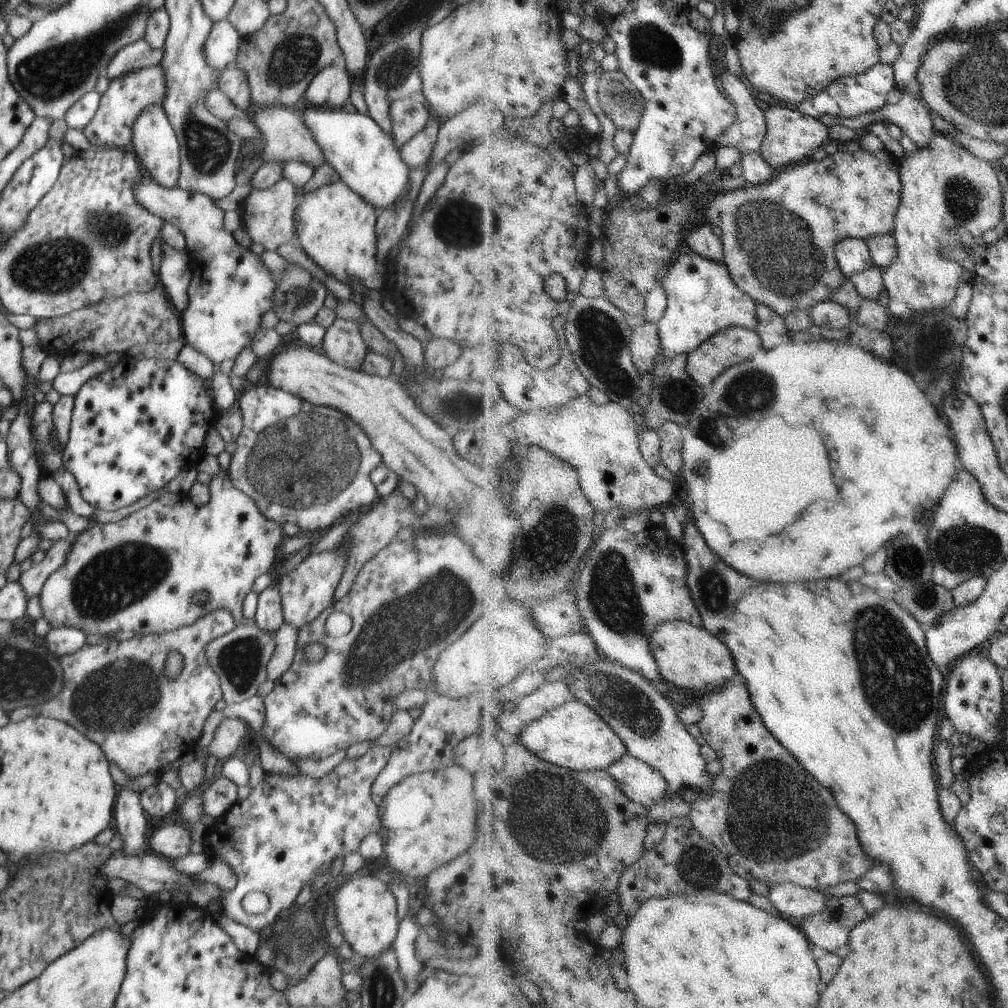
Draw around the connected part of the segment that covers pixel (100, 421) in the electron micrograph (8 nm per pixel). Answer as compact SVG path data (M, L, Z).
M127 355L116 366L110 366L106 372L101 372L98 376L93 376L80 387L80 390L74 395L74 408L72 409L68 440L62 451L62 461L64 468L74 475L82 498L90 506L106 511L114 511L130 506L130 504L134 504L134 502L148 496L150 492L165 488L166 484L174 480L184 469L196 468L197 464L207 454L204 446L204 438L206 438L209 429L215 426L217 421L211 413L211 411L214 411L214 408L210 407L212 400L204 389L206 388L206 380L202 379L200 376L186 369L184 364L180 364L177 361L163 360L160 358L132 358Z

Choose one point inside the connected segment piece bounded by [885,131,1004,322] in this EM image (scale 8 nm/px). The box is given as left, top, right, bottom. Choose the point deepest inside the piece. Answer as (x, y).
(945, 185)

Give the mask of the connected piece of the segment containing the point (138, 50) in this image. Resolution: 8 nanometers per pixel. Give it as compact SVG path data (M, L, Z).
M144 39L134 42L134 44L129 44L110 60L106 72L108 80L112 82L118 76L124 76L128 72L152 68L152 66L156 66L161 62L162 56L164 56L162 46L152 46Z

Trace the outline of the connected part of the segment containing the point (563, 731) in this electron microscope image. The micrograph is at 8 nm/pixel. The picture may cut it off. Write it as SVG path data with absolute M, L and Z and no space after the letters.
M574 699L532 722L521 734L522 740L544 760L580 771L609 771L630 752L626 740L584 700Z

